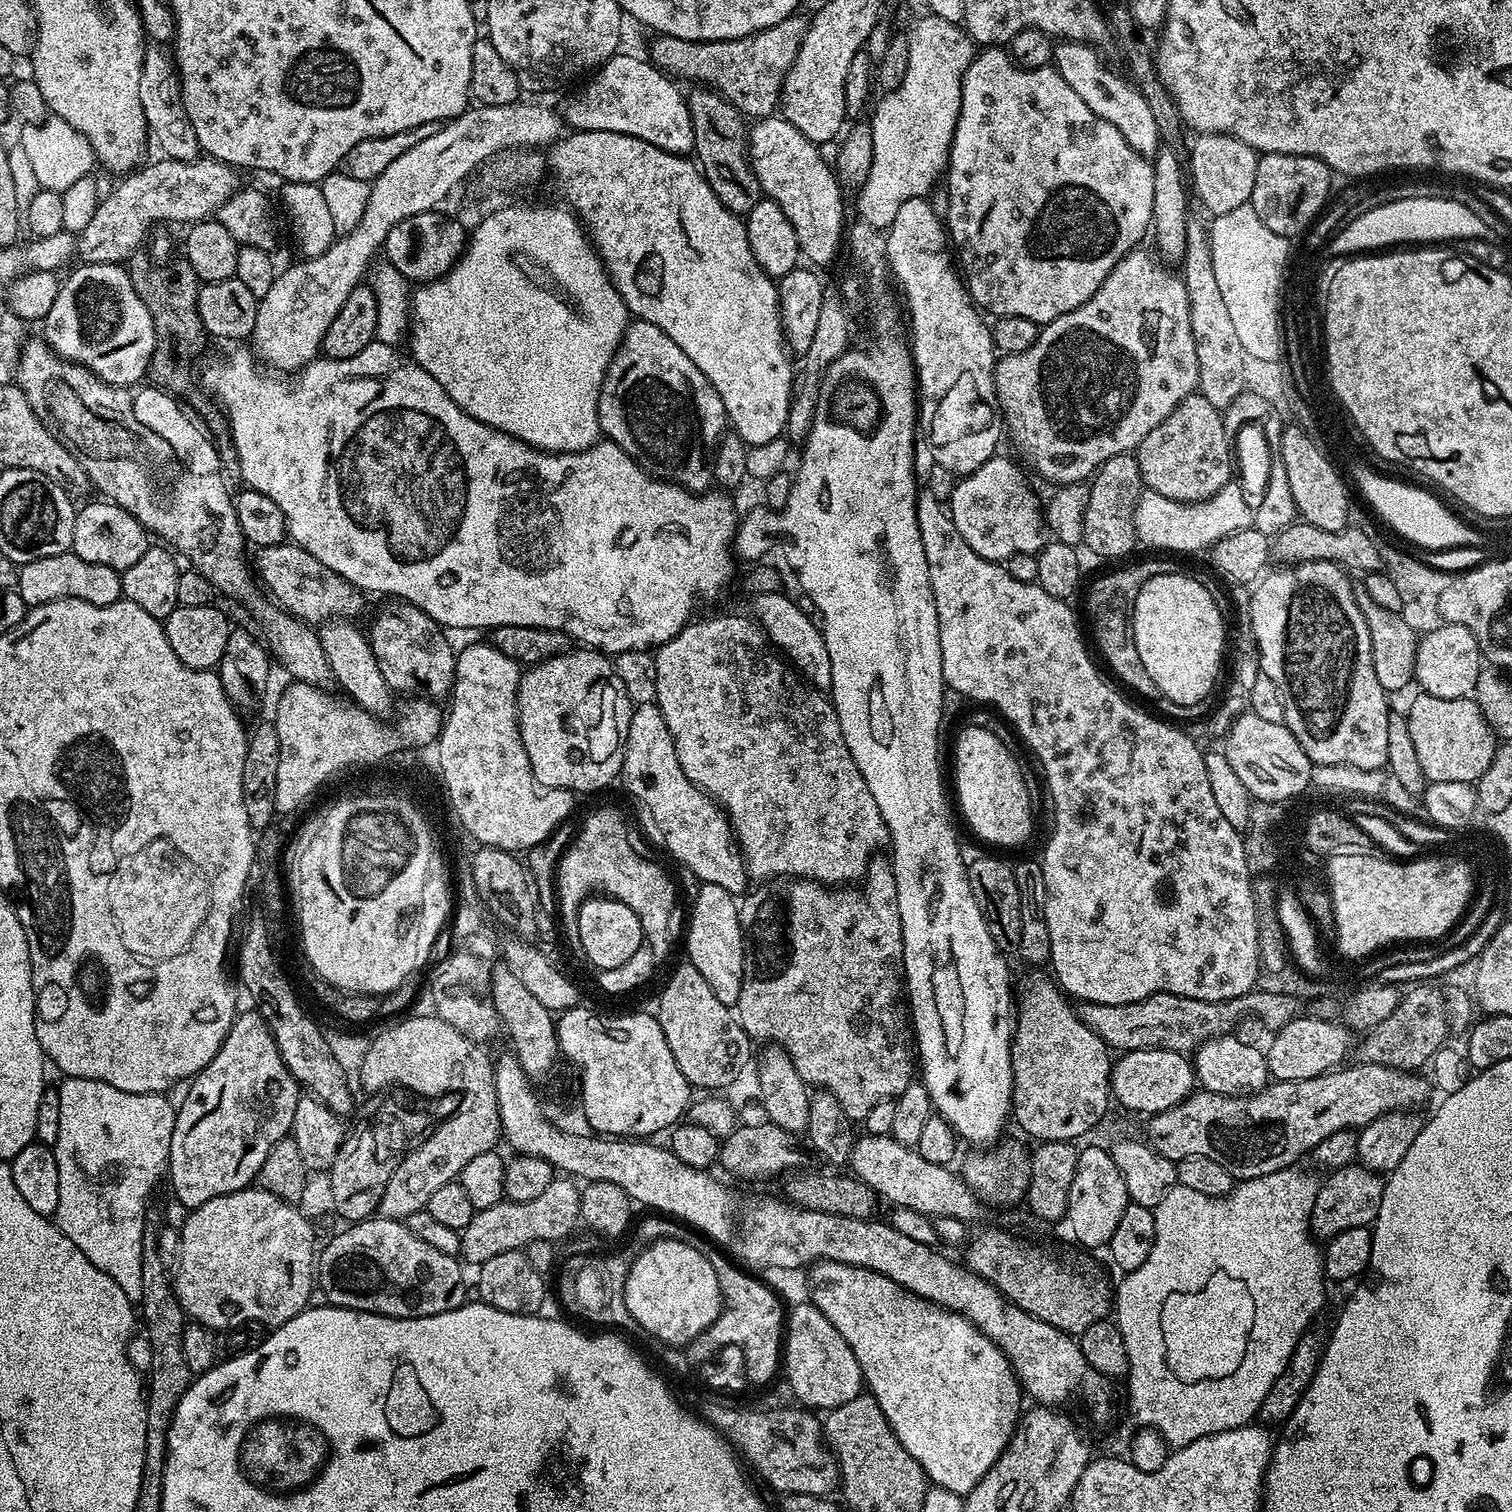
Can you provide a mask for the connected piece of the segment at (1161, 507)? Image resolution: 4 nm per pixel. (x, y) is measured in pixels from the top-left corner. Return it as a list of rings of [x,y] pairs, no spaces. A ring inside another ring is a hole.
[[[1230,482],[1222,486],[1222,490],[1218,490],[1218,494],[1214,494],[1209,500],[1193,504],[1183,504],[1177,500],[1162,498],[1162,494],[1157,492],[1144,490],[1141,491],[1134,510],[1136,539],[1141,545],[1161,548],[1164,552],[1180,552],[1183,548],[1188,552],[1200,552],[1203,548],[1211,549],[1220,540],[1235,532],[1253,527],[1248,523],[1248,513],[1251,511],[1239,482]],[[1211,508],[1216,513],[1208,512]],[[1228,508],[1232,508],[1232,512],[1228,512]]]

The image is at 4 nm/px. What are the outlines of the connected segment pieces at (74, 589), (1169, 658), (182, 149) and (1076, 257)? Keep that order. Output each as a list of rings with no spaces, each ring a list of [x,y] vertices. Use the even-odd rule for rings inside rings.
[[[71,550],[50,554],[50,558],[34,558],[34,562],[19,565],[16,589],[22,594],[22,602],[26,602],[29,608],[55,600],[81,600],[94,606],[110,606],[120,601],[124,594],[117,569],[102,566],[99,562],[86,562],[86,558],[78,558],[78,554]]]
[[[1180,572],[1149,575],[1142,590],[1138,590],[1130,623],[1134,628],[1138,658],[1142,658],[1142,666],[1146,666],[1150,678],[1154,678],[1154,686],[1158,686],[1158,690],[1178,706],[1204,704],[1220,676],[1220,663],[1224,660],[1224,616],[1211,590],[1194,577],[1183,576]]]
[[[149,45],[144,51],[141,81],[138,82],[138,96],[141,99],[143,112],[146,114],[149,131],[156,140],[167,159],[176,161],[195,160],[200,154],[200,143],[194,128],[190,126],[189,115],[186,114],[181,100],[179,73],[175,63],[161,49],[161,45]]]
[[[988,46],[977,51],[964,72],[960,117],[952,139],[952,149],[948,152],[947,180],[946,231],[951,247],[958,257],[969,296],[985,313],[992,312],[993,317],[1021,316],[1041,326],[1049,324],[1054,318],[1086,303],[1102,286],[1102,282],[1106,282],[1110,270],[1114,270],[1121,258],[1137,247],[1143,241],[1140,239],[1150,232],[1154,206],[1152,160],[1135,152],[1114,125],[1098,118],[1098,114],[1094,114],[1094,110],[1090,110],[1090,106],[1086,106],[1086,102],[1078,98],[1070,86],[1066,86],[1066,78],[1062,78],[1055,67],[1021,68],[1000,46]]]

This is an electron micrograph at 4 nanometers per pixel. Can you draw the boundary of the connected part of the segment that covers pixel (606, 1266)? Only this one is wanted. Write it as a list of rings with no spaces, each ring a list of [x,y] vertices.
[[[610,1254],[603,1256],[572,1256],[564,1265],[561,1263],[560,1277],[556,1280],[556,1292],[560,1295],[560,1304],[572,1316],[580,1320],[589,1320],[592,1324],[613,1324],[613,1329],[632,1328],[634,1321],[630,1310],[626,1310],[626,1278],[624,1275],[624,1260],[613,1260]]]

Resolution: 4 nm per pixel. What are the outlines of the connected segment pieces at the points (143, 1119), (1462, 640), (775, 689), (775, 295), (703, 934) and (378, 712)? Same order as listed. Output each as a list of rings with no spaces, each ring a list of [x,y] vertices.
[[[69,1076],[61,1079],[61,1081],[61,1084],[58,1084],[60,1093],[58,1100],[58,1138],[54,1145],[56,1161],[58,1162],[58,1210],[54,1222],[60,1227],[62,1234],[66,1234],[66,1238],[70,1238],[70,1242],[74,1242],[74,1246],[78,1246],[78,1250],[82,1250],[82,1254],[86,1254],[86,1258],[90,1258],[90,1262],[94,1262],[94,1266],[98,1266],[98,1270],[102,1270],[102,1274],[110,1274],[110,1278],[114,1278],[114,1282],[118,1282],[118,1286],[122,1286],[122,1294],[125,1300],[138,1302],[142,1298],[142,1246],[144,1245],[144,1237],[138,1231],[138,1228],[136,1232],[136,1223],[139,1222],[140,1215],[147,1210],[148,1199],[151,1198],[156,1183],[160,1179],[163,1181],[168,1171],[170,1134],[174,1134],[177,1105],[171,1104],[167,1100],[169,1097],[159,1092],[130,1094],[101,1080],[87,1080],[86,1078]]]
[[[1447,622],[1432,628],[1428,633],[1419,637],[1416,646],[1416,675],[1415,683],[1420,683],[1421,693],[1434,698],[1468,698],[1475,693],[1478,674],[1482,667],[1480,646],[1474,634],[1461,624]]]
[[[712,616],[709,620],[698,620],[689,622],[682,631],[674,634],[674,638],[659,645],[654,652],[658,670],[658,690],[654,702],[660,708],[662,718],[672,735],[682,774],[686,774],[690,782],[698,785],[724,809],[724,815],[732,825],[732,835],[744,859],[744,866],[753,881],[767,882],[776,877],[803,878],[815,880],[817,884],[825,886],[848,886],[859,881],[867,872],[868,863],[873,856],[883,849],[880,847],[889,843],[888,828],[878,810],[878,804],[874,802],[874,796],[866,786],[866,778],[862,778],[846,746],[836,707],[821,689],[813,688],[811,683],[802,679],[799,671],[790,667],[789,661],[777,651],[755,619],[748,617],[747,620],[744,616]]]
[[[573,131],[568,135],[551,145],[549,152],[552,153],[547,153],[546,156],[547,167],[552,176],[556,175],[556,184],[560,187],[561,194],[569,200],[567,203],[571,211],[576,213],[588,233],[588,239],[600,253],[600,259],[604,261],[608,277],[611,278],[620,297],[624,299],[624,305],[628,307],[629,313],[637,320],[645,320],[658,326],[658,330],[662,330],[671,340],[678,342],[678,346],[682,346],[682,354],[686,354],[686,358],[694,362],[701,377],[705,381],[708,379],[712,383],[713,390],[720,395],[720,400],[724,403],[724,412],[732,423],[731,431],[741,436],[745,445],[765,444],[781,436],[787,426],[788,407],[792,398],[794,368],[792,370],[791,358],[793,357],[784,342],[784,327],[780,321],[780,290],[777,281],[767,276],[762,266],[758,266],[758,258],[754,258],[754,250],[750,250],[750,238],[745,221],[730,210],[726,210],[722,202],[718,202],[718,194],[710,190],[703,171],[687,155],[667,152],[630,134]]]
[[[700,884],[696,901],[692,904],[692,917],[688,920],[687,963],[693,964],[706,978],[710,990],[718,997],[718,1002],[735,1006],[744,981],[744,935],[740,925],[740,909],[733,893],[722,890],[722,886]]]
[[[337,618],[319,629],[322,650],[328,659],[332,679],[337,685],[341,684],[344,687],[343,695],[351,703],[358,705],[359,708],[365,708],[373,717],[391,717],[394,712],[394,704],[392,708],[394,692],[389,688],[382,671],[378,668],[369,637],[363,631],[360,633],[356,626],[355,623]]]

